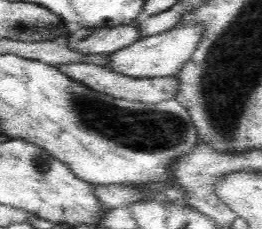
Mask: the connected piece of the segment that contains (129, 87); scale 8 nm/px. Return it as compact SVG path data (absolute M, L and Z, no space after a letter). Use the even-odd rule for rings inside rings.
M74 61L69 63L54 63L53 66L55 71L62 73L67 79L75 81L75 83L89 87L94 91L128 101L155 104L167 99L175 99L175 93L177 93L177 82L175 82L172 76L164 78L153 77L147 80L131 80L130 77L114 75L106 67L95 65L94 63Z

